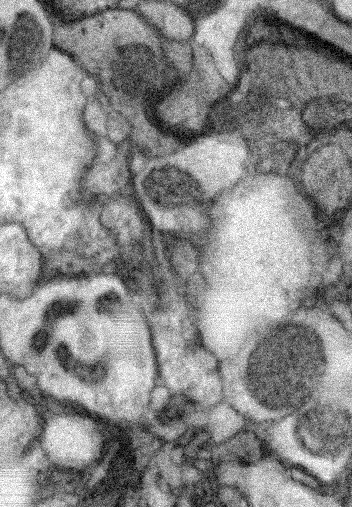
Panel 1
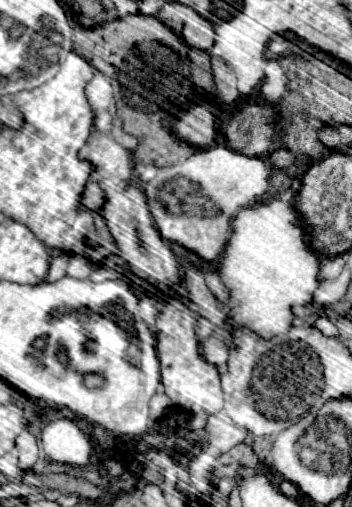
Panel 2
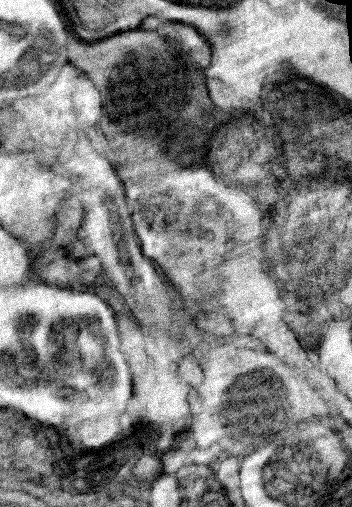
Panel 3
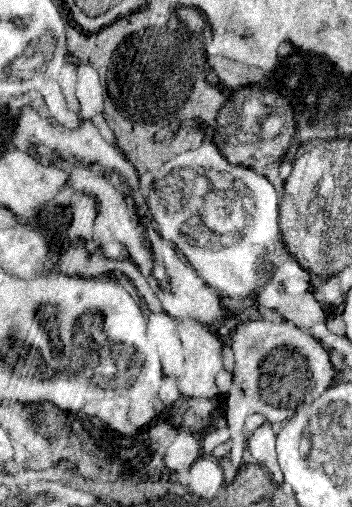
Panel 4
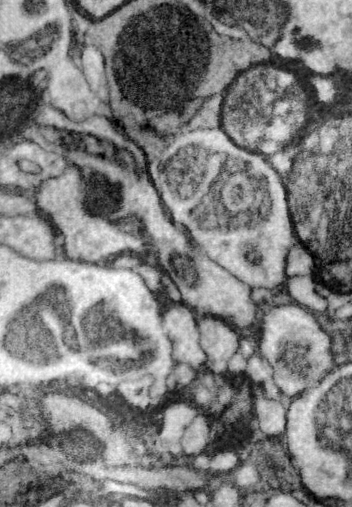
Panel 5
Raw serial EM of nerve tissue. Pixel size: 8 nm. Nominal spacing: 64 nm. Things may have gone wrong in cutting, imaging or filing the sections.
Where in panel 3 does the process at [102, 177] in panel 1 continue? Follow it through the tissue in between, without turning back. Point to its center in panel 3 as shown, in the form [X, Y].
[71, 213]

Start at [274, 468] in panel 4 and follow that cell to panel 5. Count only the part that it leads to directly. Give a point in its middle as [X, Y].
[272, 417]

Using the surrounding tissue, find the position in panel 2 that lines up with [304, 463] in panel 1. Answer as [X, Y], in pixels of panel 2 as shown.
[299, 479]

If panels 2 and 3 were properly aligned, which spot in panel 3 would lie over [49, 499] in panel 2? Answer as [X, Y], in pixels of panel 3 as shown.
[9, 506]

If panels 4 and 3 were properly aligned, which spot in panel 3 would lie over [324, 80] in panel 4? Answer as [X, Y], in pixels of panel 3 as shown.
[318, 111]

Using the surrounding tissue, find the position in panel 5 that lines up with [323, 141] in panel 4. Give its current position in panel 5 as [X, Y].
[333, 122]

